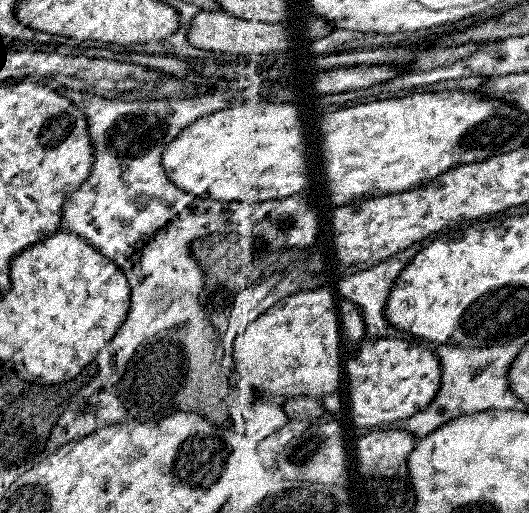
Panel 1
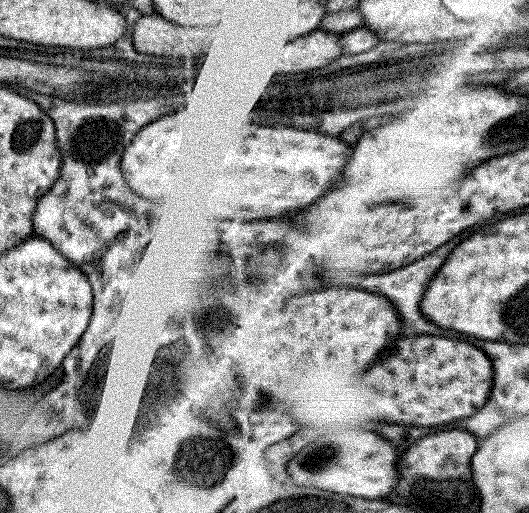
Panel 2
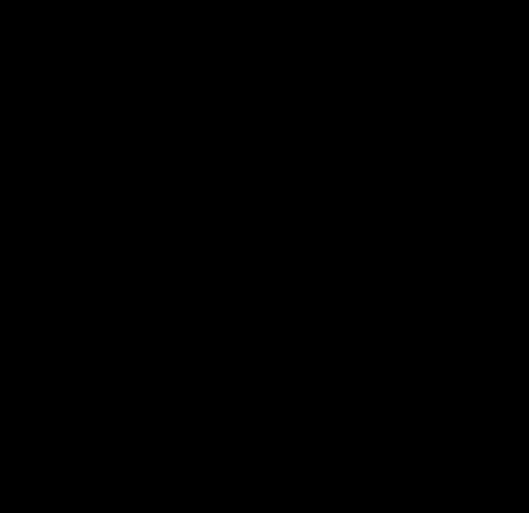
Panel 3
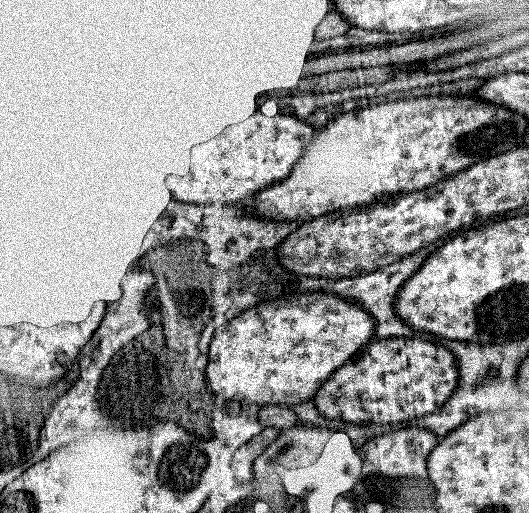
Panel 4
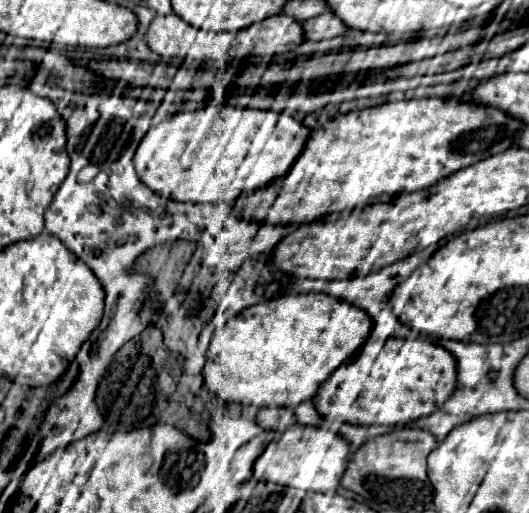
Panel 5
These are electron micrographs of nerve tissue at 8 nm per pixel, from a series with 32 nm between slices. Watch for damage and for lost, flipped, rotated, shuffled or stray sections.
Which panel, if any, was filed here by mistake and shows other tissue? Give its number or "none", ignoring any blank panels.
none

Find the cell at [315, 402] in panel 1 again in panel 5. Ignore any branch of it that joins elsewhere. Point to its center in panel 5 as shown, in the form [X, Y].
[273, 419]

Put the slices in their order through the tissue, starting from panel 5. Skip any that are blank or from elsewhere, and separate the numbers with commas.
5, 4, 2, 1

